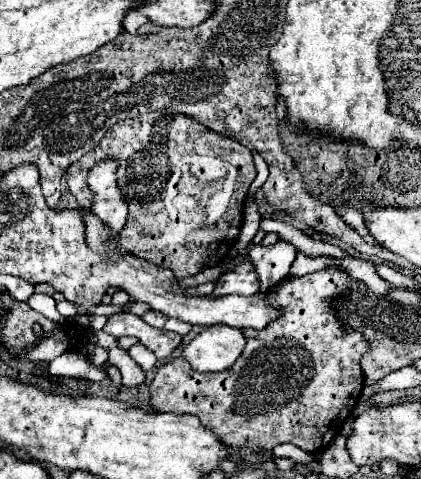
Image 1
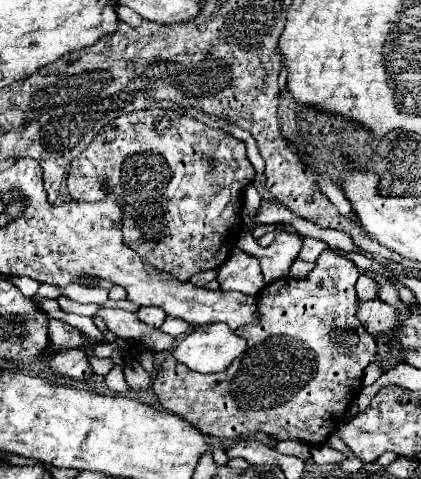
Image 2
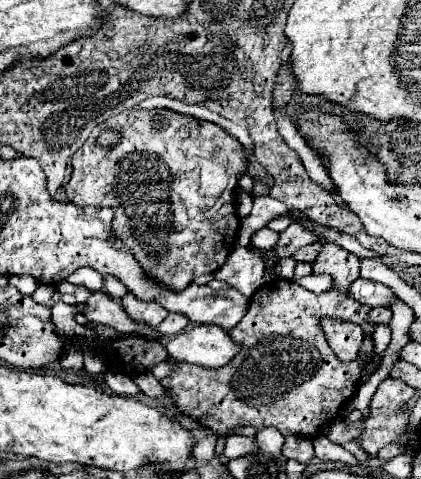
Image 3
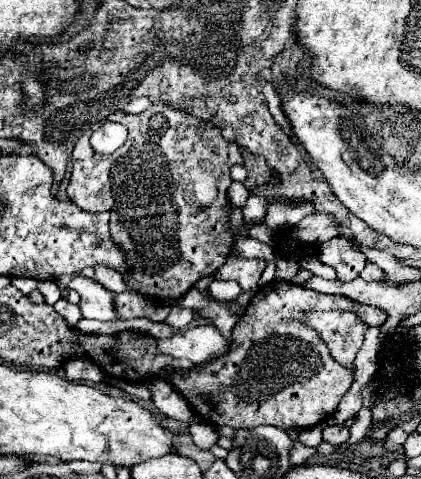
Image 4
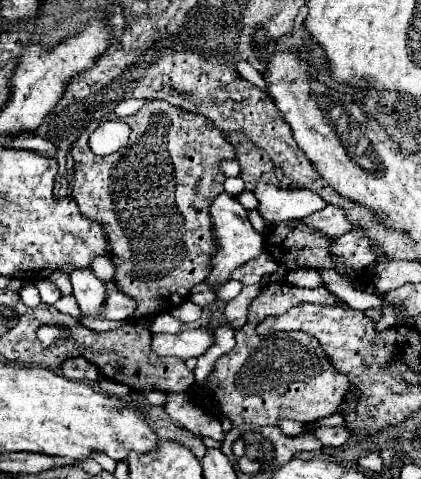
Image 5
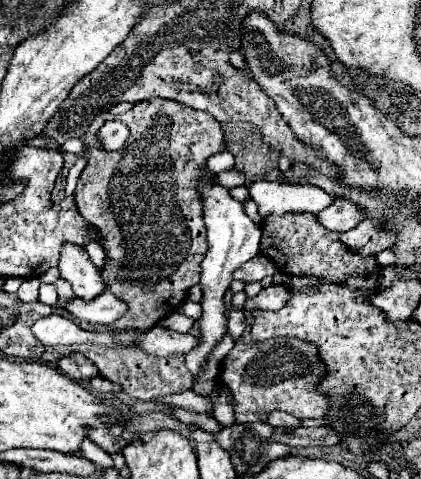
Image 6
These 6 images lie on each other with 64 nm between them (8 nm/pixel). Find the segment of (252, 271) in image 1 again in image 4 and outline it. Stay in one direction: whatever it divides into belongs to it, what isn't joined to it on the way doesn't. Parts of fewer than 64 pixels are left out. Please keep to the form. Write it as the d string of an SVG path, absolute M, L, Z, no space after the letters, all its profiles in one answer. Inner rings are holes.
M228 260L216 274L222 280L236 280L242 290L256 290L260 274L266 268L266 260Z

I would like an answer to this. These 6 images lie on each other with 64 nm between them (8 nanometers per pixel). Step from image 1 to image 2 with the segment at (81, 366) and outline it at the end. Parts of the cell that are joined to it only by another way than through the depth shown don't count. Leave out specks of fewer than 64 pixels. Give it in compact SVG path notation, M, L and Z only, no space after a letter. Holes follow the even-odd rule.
M78 348L60 350L54 356L54 360L50 360L50 368L64 374L64 376L72 376L72 378L80 378L80 380L92 376L86 354L82 350L78 350Z

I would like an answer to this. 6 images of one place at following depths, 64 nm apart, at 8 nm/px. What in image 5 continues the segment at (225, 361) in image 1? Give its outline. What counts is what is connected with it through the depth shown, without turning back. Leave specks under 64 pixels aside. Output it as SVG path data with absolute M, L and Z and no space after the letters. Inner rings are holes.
M208 328L184 330L180 334L152 334L152 350L158 356L192 358L202 356L214 342L214 334Z

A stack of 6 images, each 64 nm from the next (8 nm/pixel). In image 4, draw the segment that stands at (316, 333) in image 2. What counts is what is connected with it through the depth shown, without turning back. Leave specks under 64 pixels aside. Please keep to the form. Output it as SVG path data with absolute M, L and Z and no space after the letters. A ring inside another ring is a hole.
M338 236L320 244L320 262L336 270L340 282L350 282L360 276L366 266L366 254L362 254L356 240ZM272 280L270 284L264 284L258 288L258 294L250 300L250 306L242 320L232 330L232 344L226 356L210 362L204 370L196 372L190 370L184 376L176 376L172 384L180 390L180 394L188 400L188 404L196 410L196 414L206 420L214 422L216 426L232 426L232 428L256 428L262 424L276 426L280 430L286 428L310 428L330 414L336 412L342 396L352 384L354 372L344 366L340 366L328 352L322 338L312 330L306 328L300 322L300 316L306 310L348 310L356 312L368 326L382 326L386 322L386 312L376 306L364 306L358 302L352 302L344 296L332 296L314 292L308 288L300 288L298 284L284 282L284 280Z

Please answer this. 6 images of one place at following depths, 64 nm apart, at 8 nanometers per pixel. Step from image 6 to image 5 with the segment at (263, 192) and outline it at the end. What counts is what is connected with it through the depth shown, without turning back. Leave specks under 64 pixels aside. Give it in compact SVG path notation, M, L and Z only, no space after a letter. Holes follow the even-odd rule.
M266 182L256 184L254 196L258 198L260 214L268 224L288 218L306 218L326 206L326 200L308 188L278 188Z

